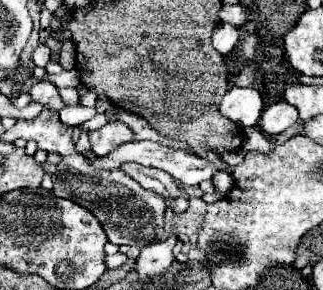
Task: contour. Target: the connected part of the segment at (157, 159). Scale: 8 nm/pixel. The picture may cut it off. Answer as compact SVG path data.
M126 142L124 146L118 146L112 154L106 154L102 156L98 162L94 162L98 168L120 168L122 162L138 162L142 166L152 166L152 168L158 168L158 170L164 170L168 172L172 178L180 180L182 184L200 184L204 180L212 180L214 174L218 174L218 168L208 160L208 158L202 158L202 156L196 156L196 154L188 154L184 150L176 150L176 148L168 148L168 146L160 146L158 142Z

